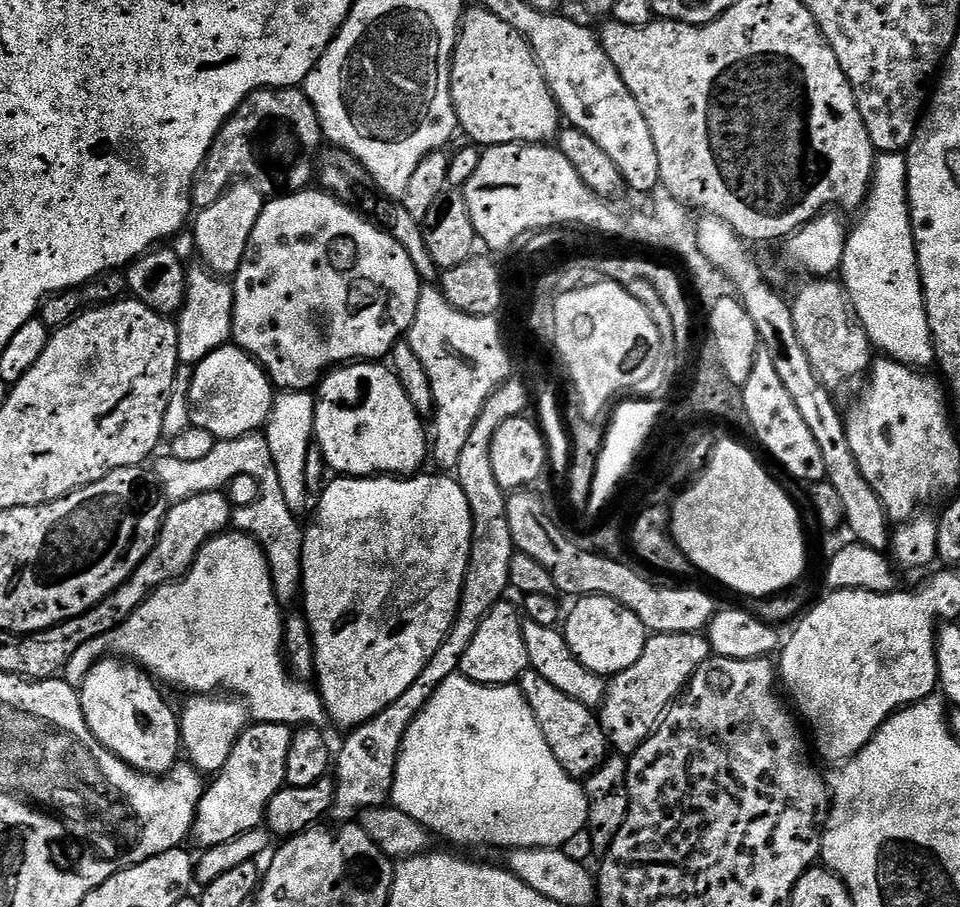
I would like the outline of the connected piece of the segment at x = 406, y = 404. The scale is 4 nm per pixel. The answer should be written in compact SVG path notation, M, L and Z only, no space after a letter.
M353 362L337 366L318 385L314 444L325 465L341 477L417 475L430 456L430 436L424 433L424 424L387 363Z

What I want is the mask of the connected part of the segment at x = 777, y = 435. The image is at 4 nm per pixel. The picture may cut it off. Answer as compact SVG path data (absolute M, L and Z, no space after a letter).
M760 347L758 354L754 358L754 370L750 370L750 378L742 385L744 401L746 402L746 414L748 415L748 428L750 432L760 439L760 444L793 476L796 480L805 480L808 486L817 484L819 480L826 477L826 466L822 462L822 449L818 447L818 441L814 439L814 434L810 434L810 429L806 427L806 421L802 419L798 406L794 406L786 386L782 386L782 381L778 378L778 373L774 371L774 361L770 359L770 350Z

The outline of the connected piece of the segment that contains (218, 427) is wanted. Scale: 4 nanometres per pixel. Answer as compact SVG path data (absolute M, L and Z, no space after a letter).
M225 346L214 350L200 364L195 365L192 385L188 388L188 412L192 415L191 427L210 430L217 441L233 440L239 436L251 436L259 433L272 417L274 385L258 361L250 353L235 346Z

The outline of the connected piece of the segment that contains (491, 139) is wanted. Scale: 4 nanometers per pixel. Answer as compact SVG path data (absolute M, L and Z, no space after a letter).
M477 6L463 17L456 53L452 56L452 105L461 133L469 136L476 146L493 144L543 144L557 139L562 128L562 113L548 89L540 63L527 40L514 26L502 22L487 8Z

